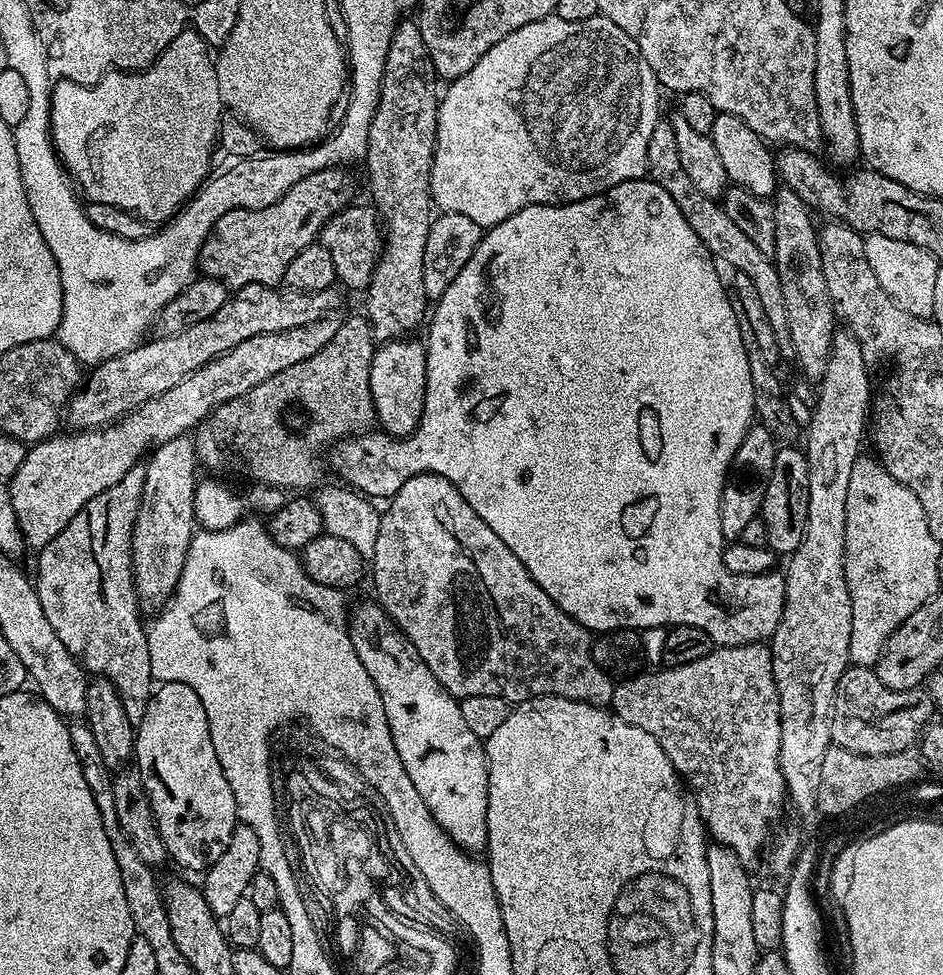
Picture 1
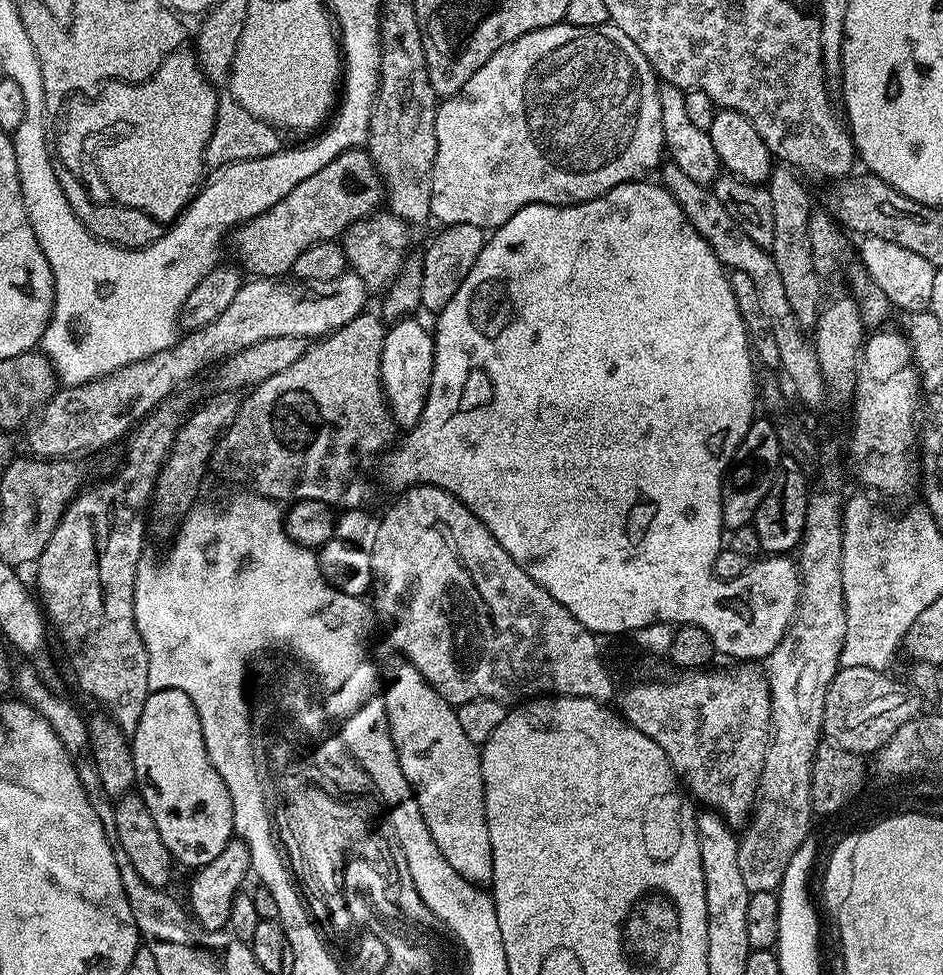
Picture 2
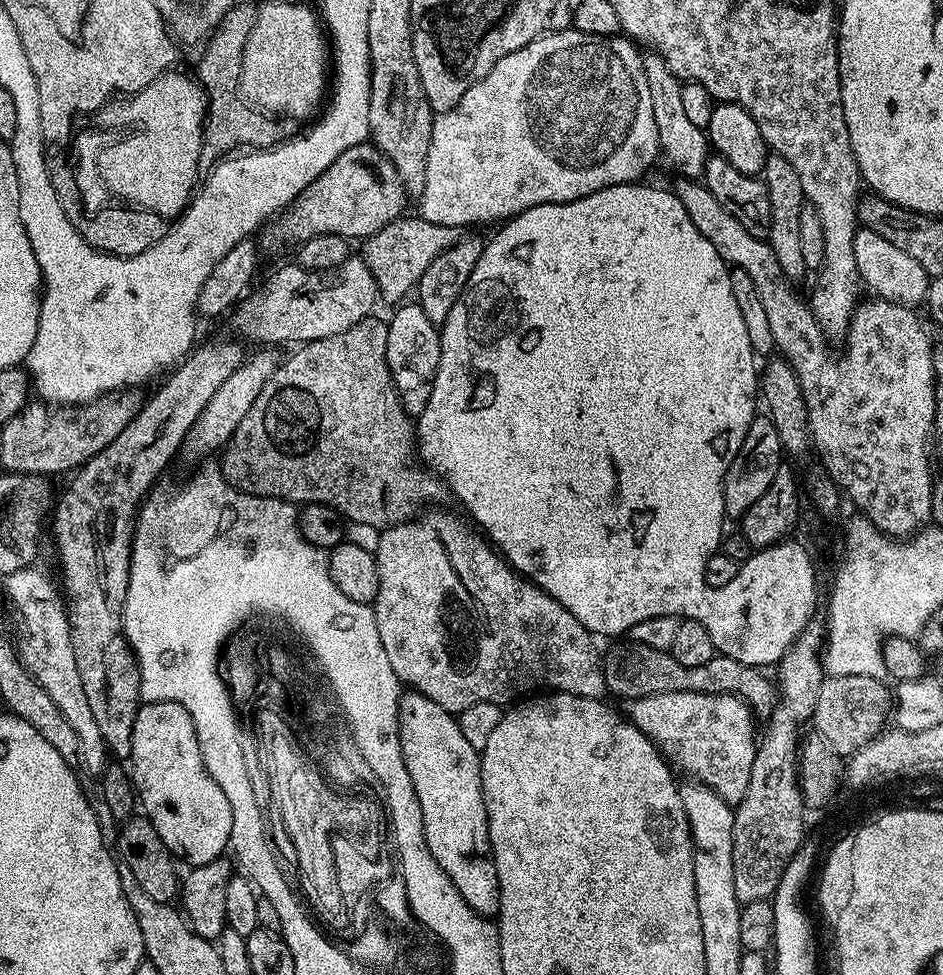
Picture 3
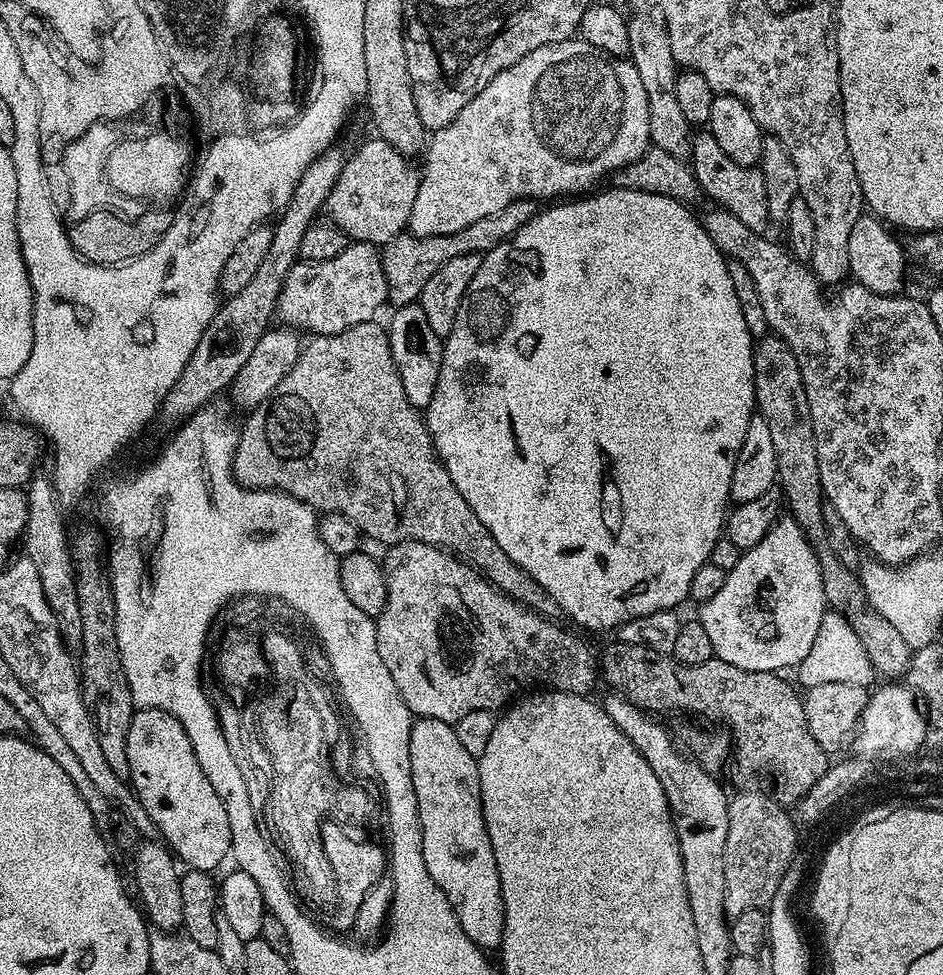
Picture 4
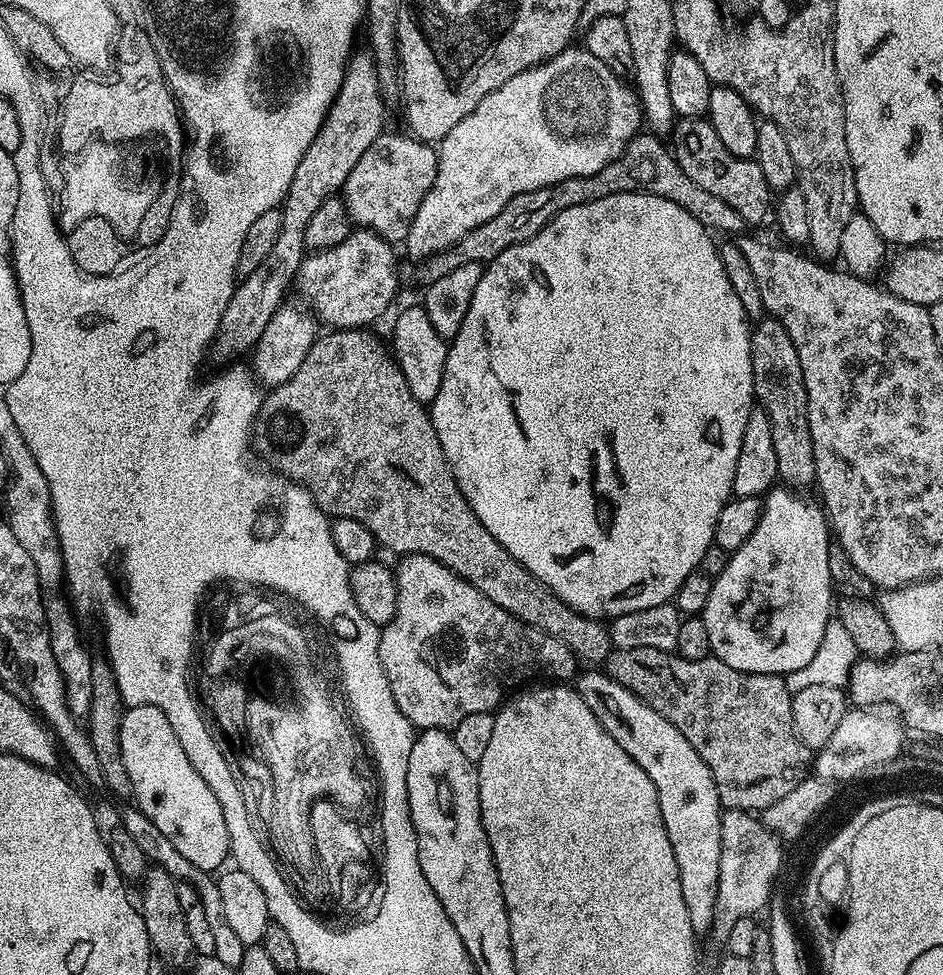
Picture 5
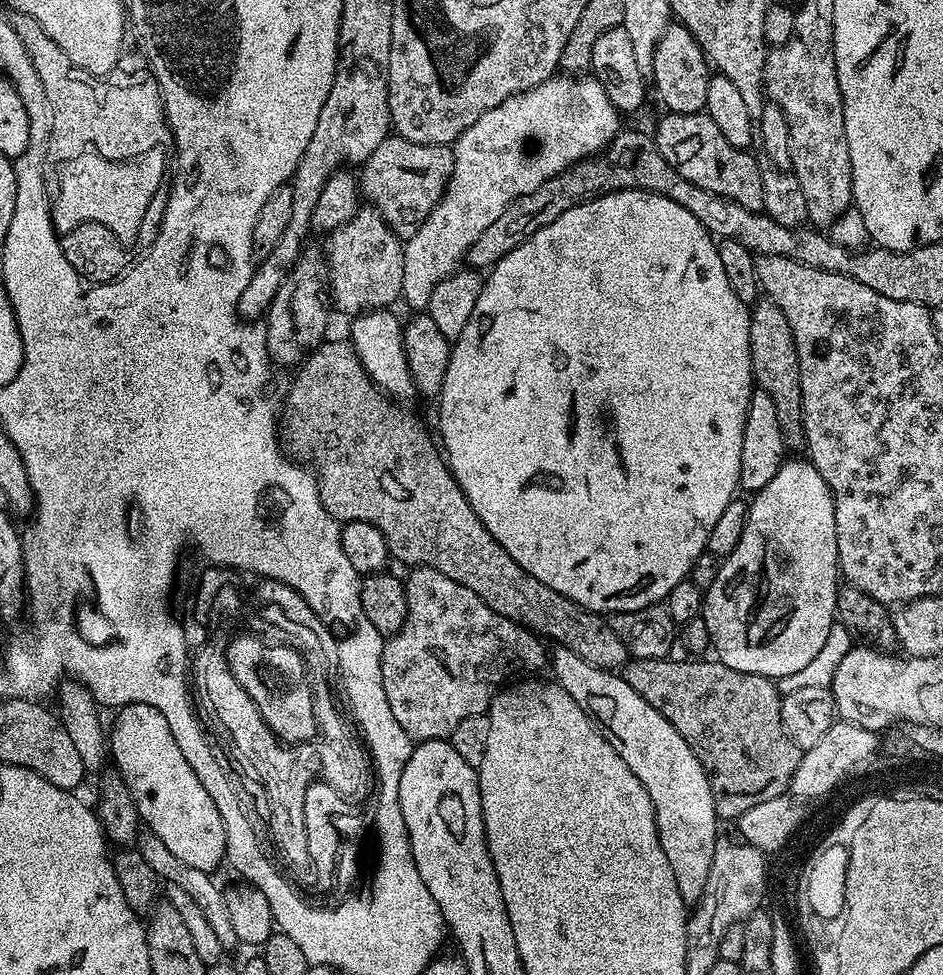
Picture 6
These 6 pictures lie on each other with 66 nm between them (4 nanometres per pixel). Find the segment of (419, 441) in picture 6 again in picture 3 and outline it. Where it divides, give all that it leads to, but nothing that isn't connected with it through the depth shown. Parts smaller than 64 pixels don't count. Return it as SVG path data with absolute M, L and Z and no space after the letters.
M369 318L359 320L350 330L342 330L342 334L334 334L334 338L322 338L311 340L309 344L301 344L295 349L292 357L285 359L278 370L274 370L272 377L262 386L262 390L254 404L246 410L246 416L238 422L238 426L224 445L220 456L219 475L232 488L239 492L245 492L251 496L265 496L266 498L278 498L286 500L289 504L303 506L306 504L321 504L330 506L335 512L339 512L345 521L353 520L356 524L365 524L368 528L383 530L391 528L394 524L403 524L405 520L411 520L421 511L420 504L428 504L431 500L440 500L446 496L446 488L439 476L428 471L418 463L414 455L416 447L416 434L414 420L405 412L404 405L400 402L400 395L396 393L396 387L392 382L392 375L386 362L386 334L388 325L382 319Z

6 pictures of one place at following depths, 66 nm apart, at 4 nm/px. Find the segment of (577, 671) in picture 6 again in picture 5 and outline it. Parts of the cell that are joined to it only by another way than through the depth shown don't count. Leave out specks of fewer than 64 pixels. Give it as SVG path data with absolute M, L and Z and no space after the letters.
M588 670L582 676L575 681L574 691L586 706L590 706L590 710L594 710L594 718L598 718L606 734L610 734L610 738L614 738L614 742L618 742L618 746L622 746L622 750L626 750L626 754L646 770L650 782L654 782L666 838L670 838L670 850L674 850L674 862L678 862L678 882L682 882L682 902L686 902L690 926L698 934L711 933L718 862L722 858L722 805L710 766L702 762L698 750L686 742L678 726L662 718L658 710L646 706L646 702L626 690L626 686L611 680L600 670Z

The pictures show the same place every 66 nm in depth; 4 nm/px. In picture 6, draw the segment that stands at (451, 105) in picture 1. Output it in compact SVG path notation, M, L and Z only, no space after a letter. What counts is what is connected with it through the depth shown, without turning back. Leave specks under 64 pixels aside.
M557 74L530 90L506 98L506 102L494 106L494 110L486 110L486 114L482 114L482 118L478 118L478 122L474 122L474 126L467 128L451 145L452 173L442 198L434 210L430 210L426 222L422 222L404 244L400 291L403 303L416 308L412 310L427 309L434 286L461 267L470 246L474 246L474 238L494 223L510 202L522 198L522 194L538 190L542 182L554 178L554 174L566 170L571 164L600 152L622 131L620 119L622 113L607 88L591 74Z

